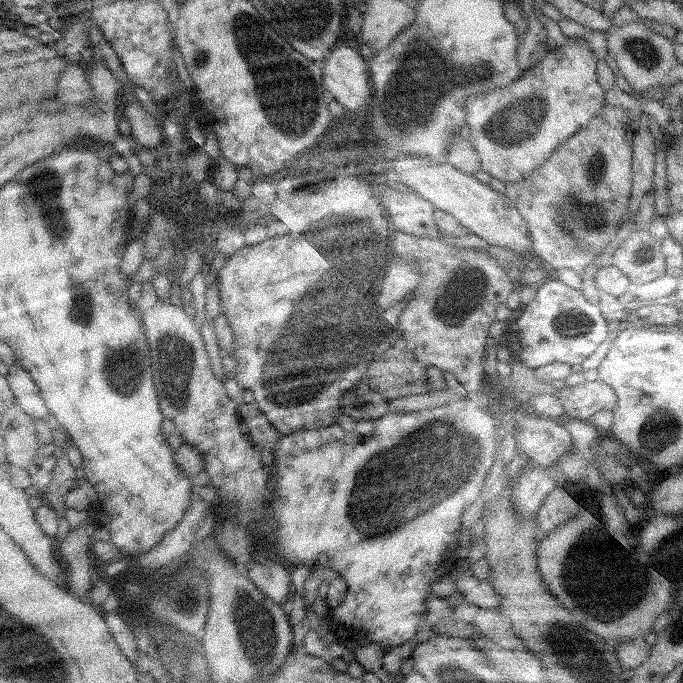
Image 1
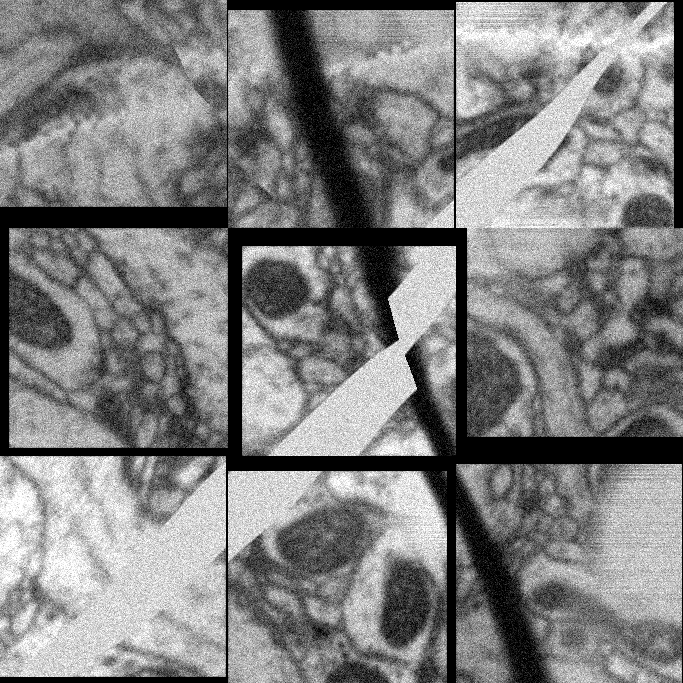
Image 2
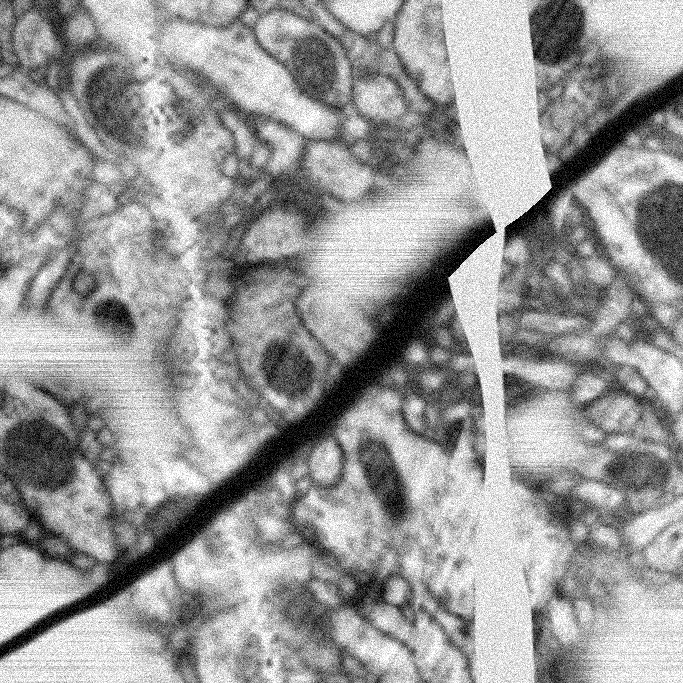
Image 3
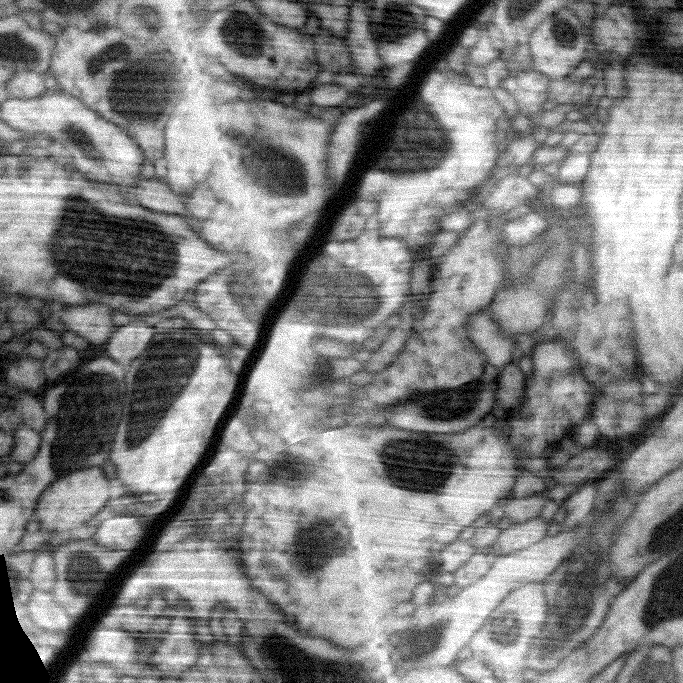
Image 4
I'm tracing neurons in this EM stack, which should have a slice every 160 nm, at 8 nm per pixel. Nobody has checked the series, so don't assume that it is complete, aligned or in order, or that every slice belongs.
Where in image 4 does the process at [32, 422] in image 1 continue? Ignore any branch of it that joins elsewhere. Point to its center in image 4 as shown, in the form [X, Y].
[514, 537]

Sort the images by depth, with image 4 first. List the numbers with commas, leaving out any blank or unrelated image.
4, 1, 2, 3

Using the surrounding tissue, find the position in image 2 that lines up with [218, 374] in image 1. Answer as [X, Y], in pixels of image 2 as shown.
[331, 309]

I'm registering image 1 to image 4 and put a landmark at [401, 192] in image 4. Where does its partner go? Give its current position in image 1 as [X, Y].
[361, 462]

